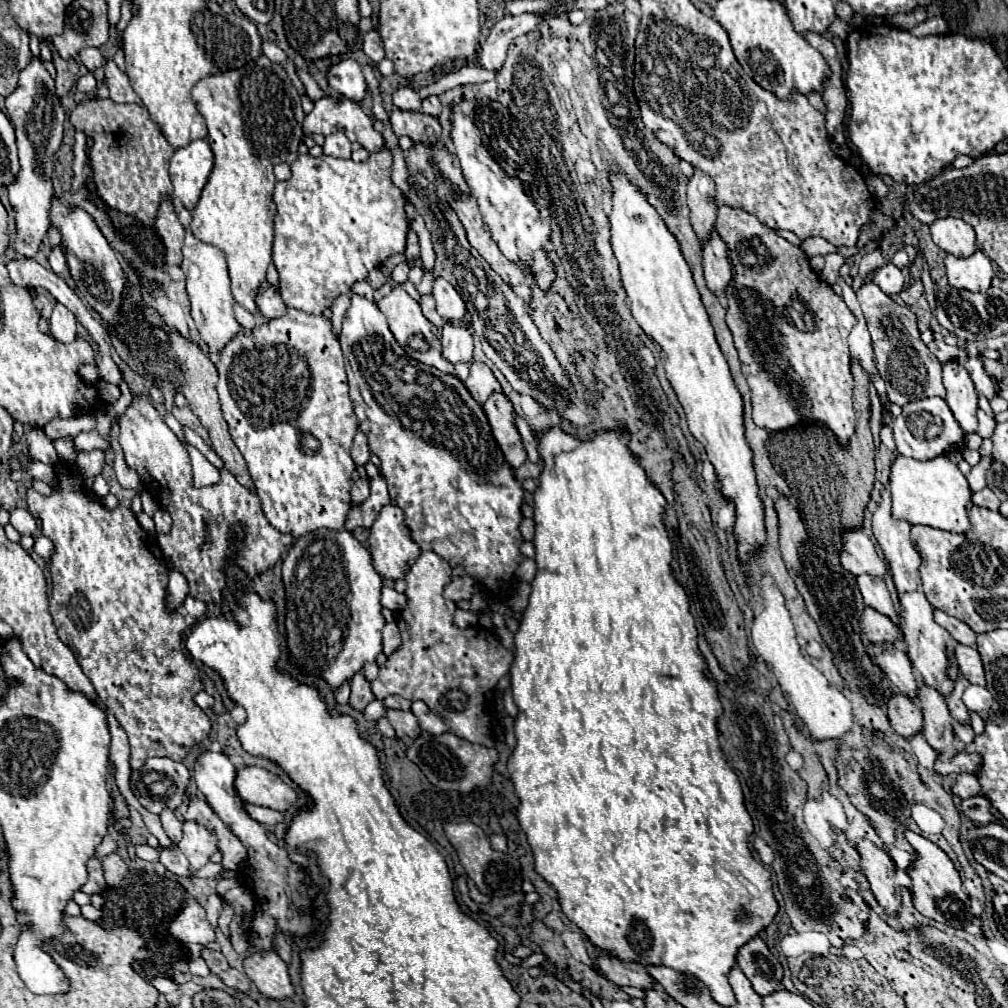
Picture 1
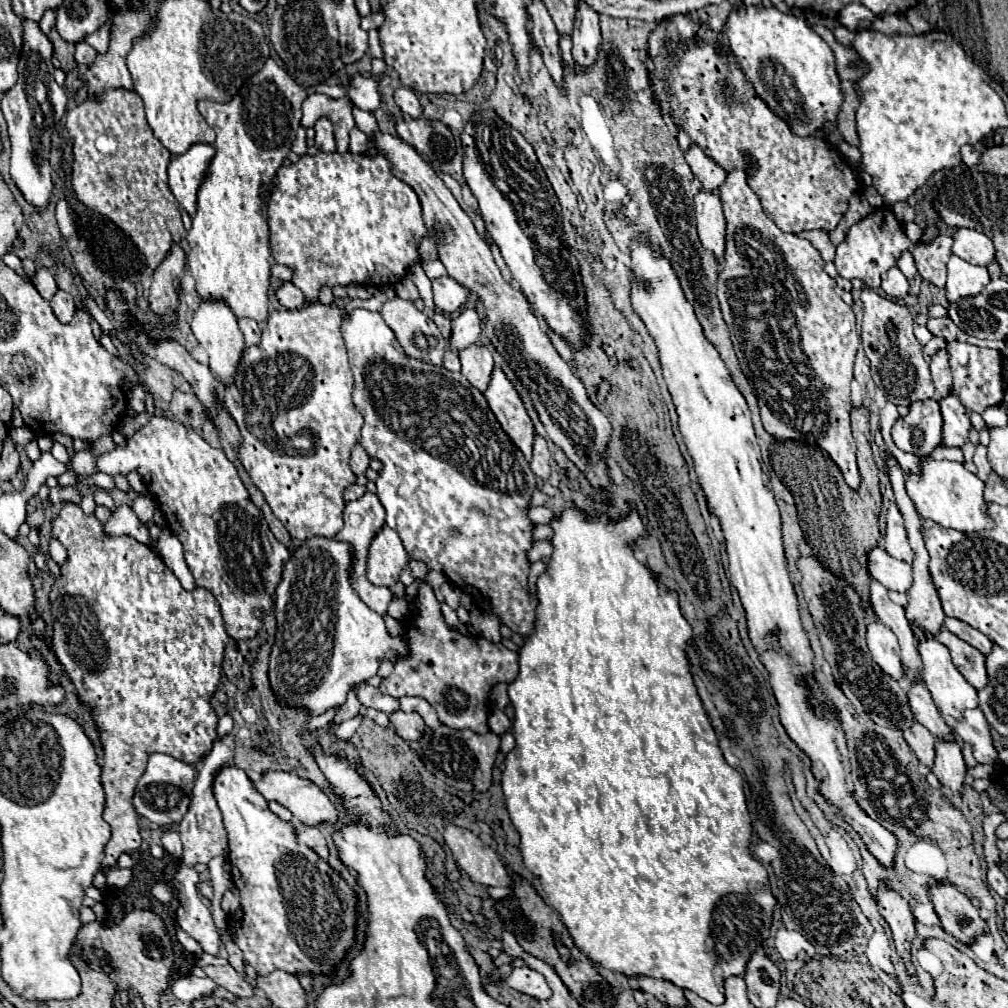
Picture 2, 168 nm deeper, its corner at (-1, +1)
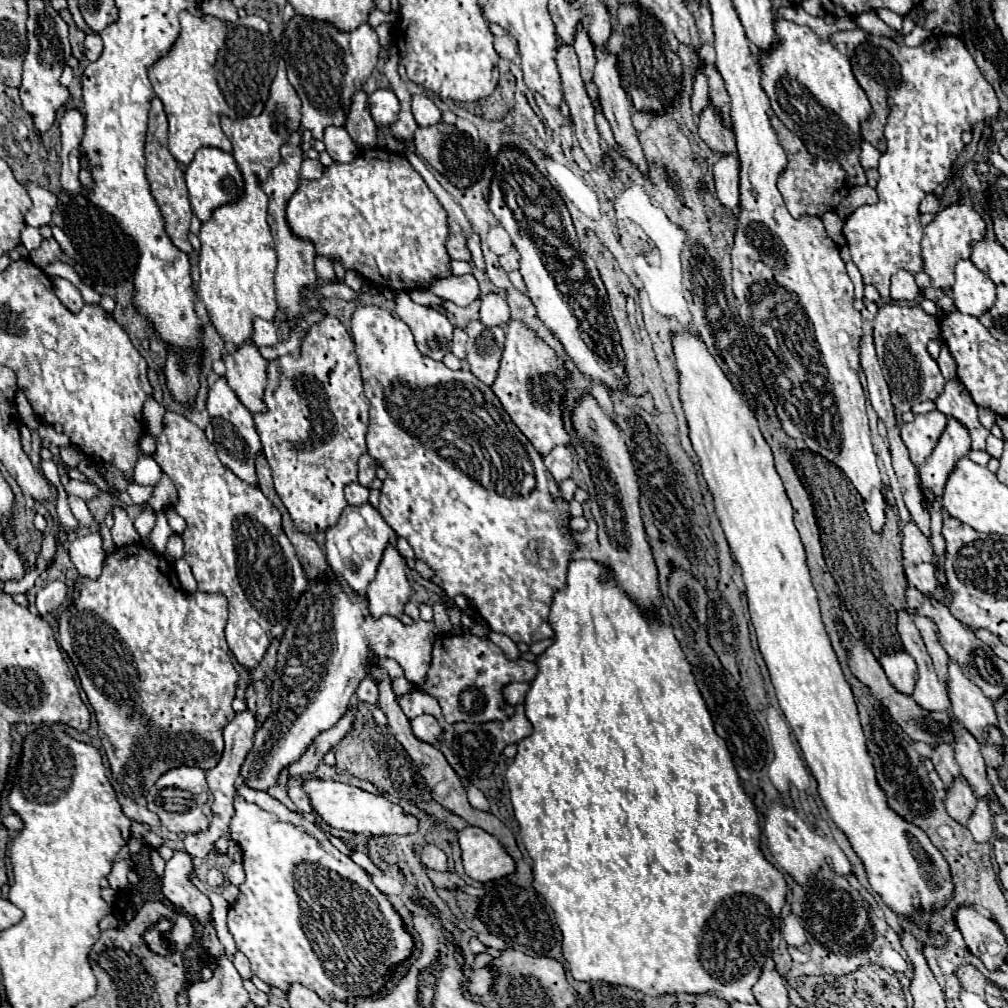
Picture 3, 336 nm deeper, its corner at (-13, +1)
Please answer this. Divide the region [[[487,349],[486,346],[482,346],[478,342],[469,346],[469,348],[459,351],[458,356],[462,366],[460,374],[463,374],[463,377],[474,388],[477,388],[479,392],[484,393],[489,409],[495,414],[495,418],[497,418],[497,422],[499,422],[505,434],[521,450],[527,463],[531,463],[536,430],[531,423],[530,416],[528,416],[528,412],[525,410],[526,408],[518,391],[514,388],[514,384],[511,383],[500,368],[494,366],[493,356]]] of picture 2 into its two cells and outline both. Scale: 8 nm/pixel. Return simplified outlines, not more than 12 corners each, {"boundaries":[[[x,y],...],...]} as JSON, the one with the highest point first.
{"boundaries":[[[478,342],[458,352],[460,374],[482,393],[491,383],[493,356]],[[494,367],[484,396],[531,463],[536,430],[514,384]]]}

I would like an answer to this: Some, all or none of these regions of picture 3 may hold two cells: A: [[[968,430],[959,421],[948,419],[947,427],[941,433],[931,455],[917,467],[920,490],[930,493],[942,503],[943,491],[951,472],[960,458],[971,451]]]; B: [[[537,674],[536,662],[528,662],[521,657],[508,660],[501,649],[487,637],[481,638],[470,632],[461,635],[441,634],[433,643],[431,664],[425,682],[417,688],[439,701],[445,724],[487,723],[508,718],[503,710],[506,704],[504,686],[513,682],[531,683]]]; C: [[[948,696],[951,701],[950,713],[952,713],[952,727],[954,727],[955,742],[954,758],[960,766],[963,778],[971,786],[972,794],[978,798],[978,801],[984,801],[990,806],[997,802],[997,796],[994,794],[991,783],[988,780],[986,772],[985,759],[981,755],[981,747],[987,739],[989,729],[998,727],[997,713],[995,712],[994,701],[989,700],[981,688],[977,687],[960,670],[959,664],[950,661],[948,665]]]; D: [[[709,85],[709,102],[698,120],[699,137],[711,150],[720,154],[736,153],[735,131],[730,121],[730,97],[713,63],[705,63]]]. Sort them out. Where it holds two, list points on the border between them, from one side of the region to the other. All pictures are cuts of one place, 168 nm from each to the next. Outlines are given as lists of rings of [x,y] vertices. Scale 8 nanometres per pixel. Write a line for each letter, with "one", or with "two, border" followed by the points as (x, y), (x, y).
A: one
B: one
C: two, border (953, 718), (967, 730), (980, 744)
D: two, border (709, 101), (720, 111), (722, 120), (727, 125), (730, 125)

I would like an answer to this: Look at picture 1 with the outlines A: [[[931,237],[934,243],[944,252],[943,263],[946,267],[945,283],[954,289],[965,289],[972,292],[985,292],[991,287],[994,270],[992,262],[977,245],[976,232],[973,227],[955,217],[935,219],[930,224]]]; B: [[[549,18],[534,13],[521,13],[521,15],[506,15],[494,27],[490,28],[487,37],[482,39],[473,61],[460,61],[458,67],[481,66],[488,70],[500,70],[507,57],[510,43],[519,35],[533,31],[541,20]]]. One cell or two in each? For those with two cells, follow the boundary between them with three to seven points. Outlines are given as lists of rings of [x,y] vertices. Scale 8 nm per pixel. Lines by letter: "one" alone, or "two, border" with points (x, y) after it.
A: two, border (978, 250), (975, 250), (968, 256), (944, 254)
B: one

